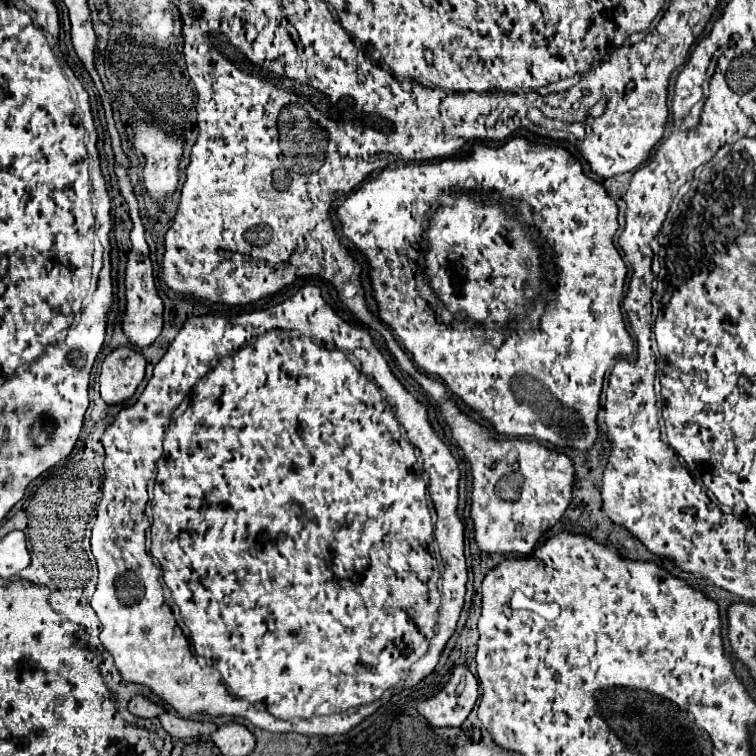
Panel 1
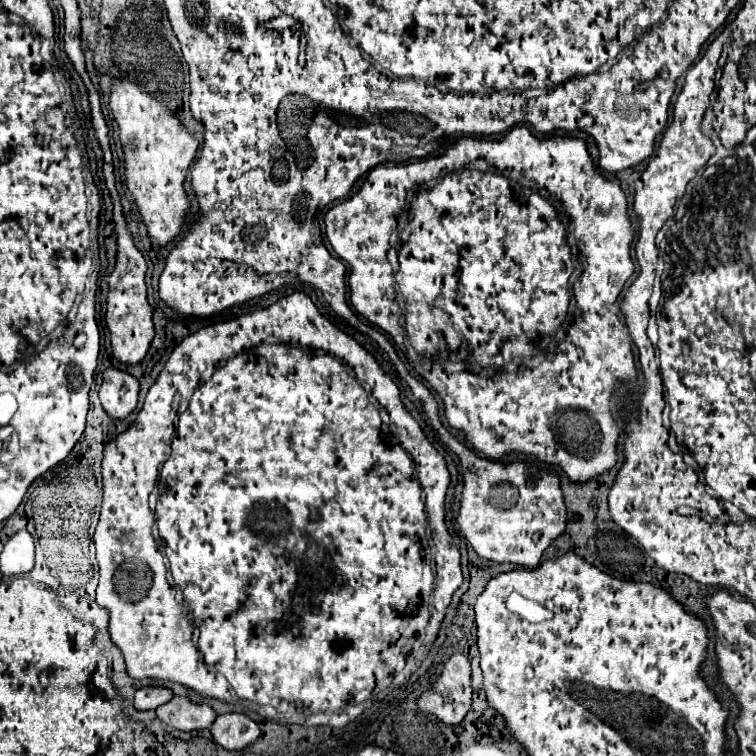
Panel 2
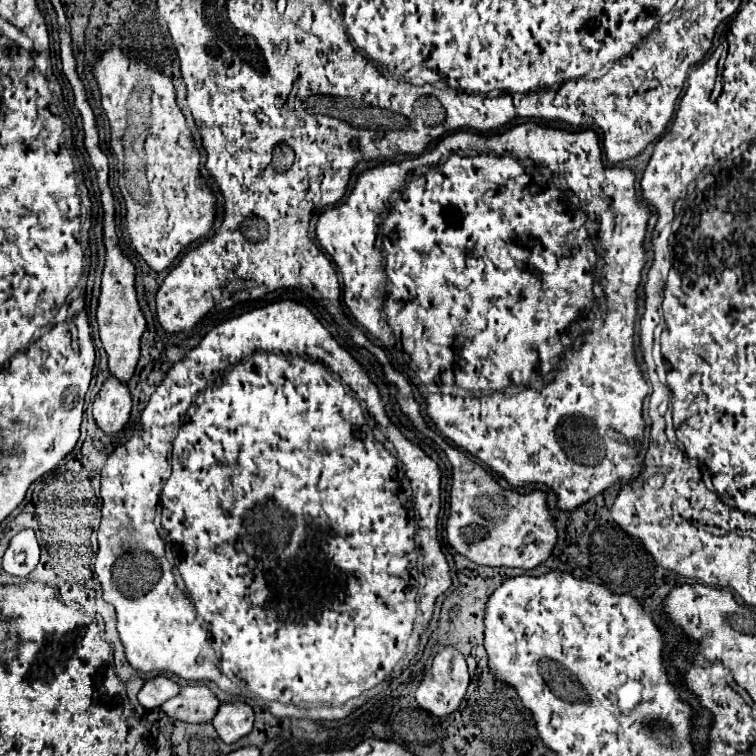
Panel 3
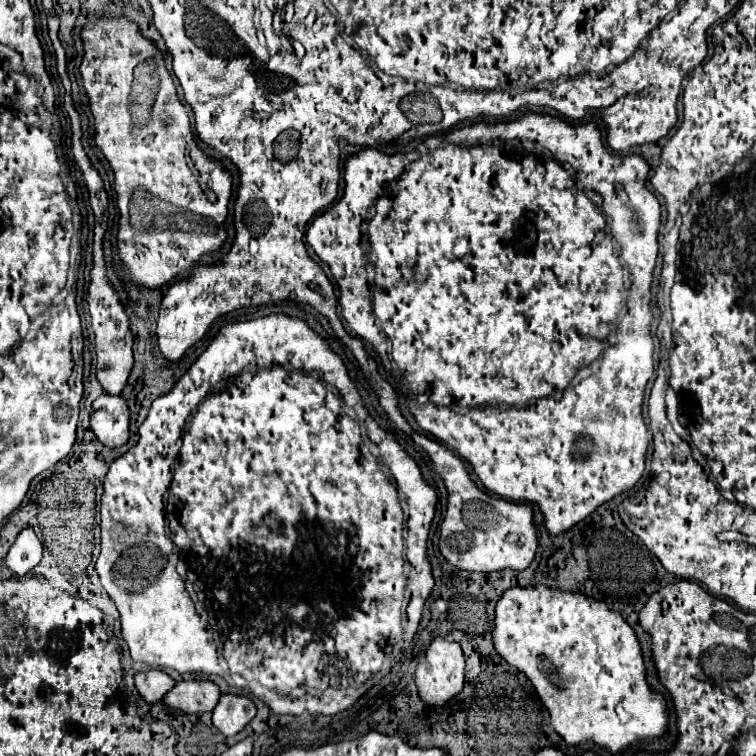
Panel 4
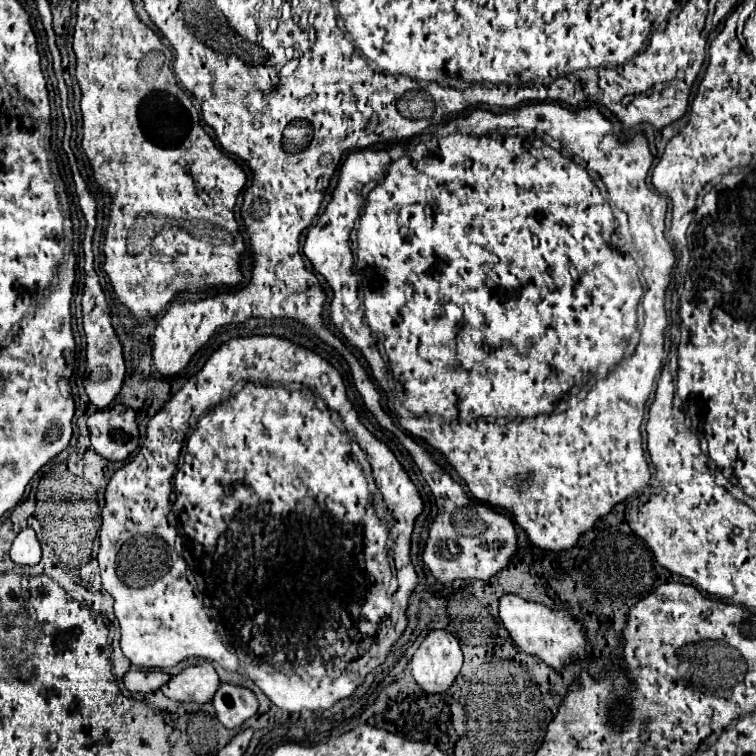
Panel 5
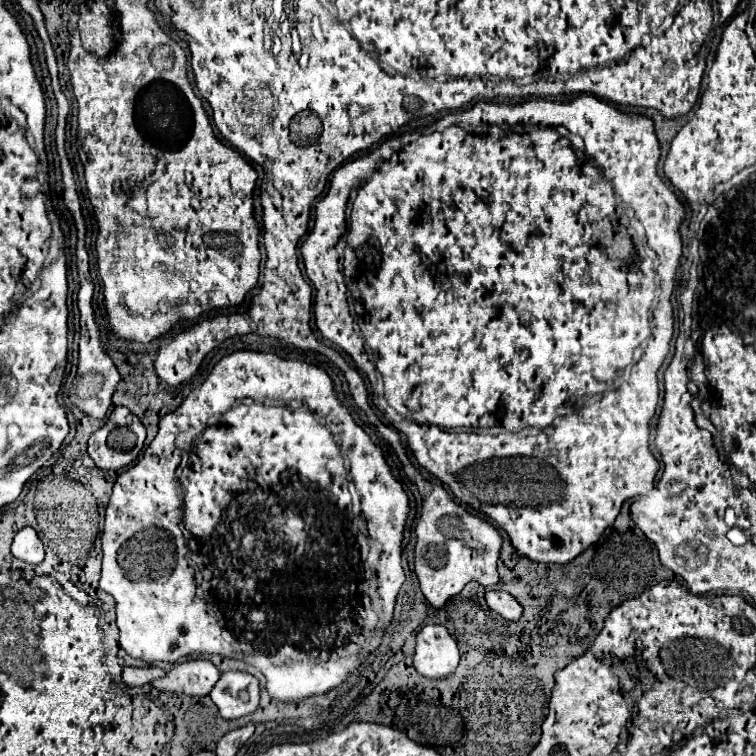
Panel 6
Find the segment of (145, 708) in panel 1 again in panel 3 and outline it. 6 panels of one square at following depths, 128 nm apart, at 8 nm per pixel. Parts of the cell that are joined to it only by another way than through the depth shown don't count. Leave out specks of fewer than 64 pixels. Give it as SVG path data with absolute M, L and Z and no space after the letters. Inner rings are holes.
M156 676L156 678L150 678L142 690L138 692L138 702L144 706L144 708L156 708L160 704L164 704L166 700L170 700L172 696L178 694L178 684L166 676Z

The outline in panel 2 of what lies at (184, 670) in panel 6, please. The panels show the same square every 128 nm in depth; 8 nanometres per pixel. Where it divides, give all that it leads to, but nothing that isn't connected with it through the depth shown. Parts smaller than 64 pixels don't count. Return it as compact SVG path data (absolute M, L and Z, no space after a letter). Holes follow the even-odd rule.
M172 698L168 704L156 710L158 718L182 732L210 728L216 720L216 712L206 704L192 704L186 698Z

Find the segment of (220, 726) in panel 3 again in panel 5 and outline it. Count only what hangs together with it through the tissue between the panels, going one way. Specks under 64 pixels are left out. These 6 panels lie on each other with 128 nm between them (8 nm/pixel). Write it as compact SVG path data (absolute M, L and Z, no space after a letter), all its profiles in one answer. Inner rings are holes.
M222 684L212 700L218 720L224 728L240 728L248 718L258 712L258 700L248 688Z

